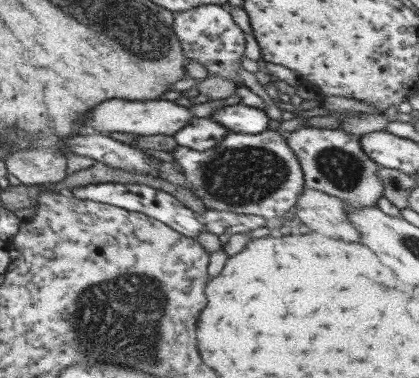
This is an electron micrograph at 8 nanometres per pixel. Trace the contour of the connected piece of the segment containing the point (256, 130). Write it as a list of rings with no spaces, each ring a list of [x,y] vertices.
[[[243,103],[225,105],[209,117],[236,133],[259,134],[268,130],[270,125],[270,118],[262,108],[250,107]]]

